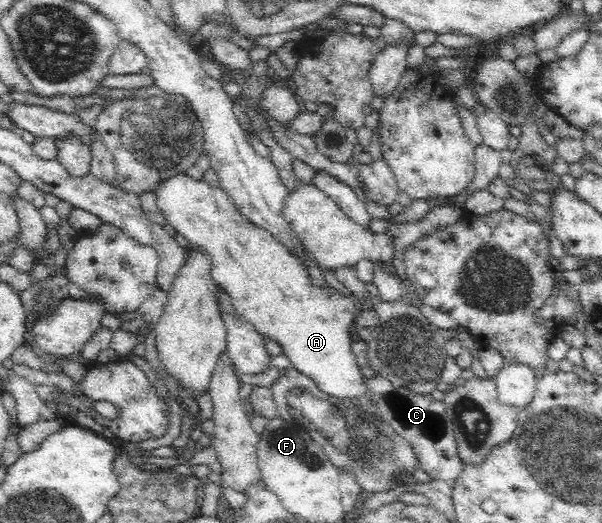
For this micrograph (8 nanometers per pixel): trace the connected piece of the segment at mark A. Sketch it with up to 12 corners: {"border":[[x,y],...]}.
{"border":[[221,187],[152,192],[241,317],[320,390],[371,411],[359,310],[316,290]]}

